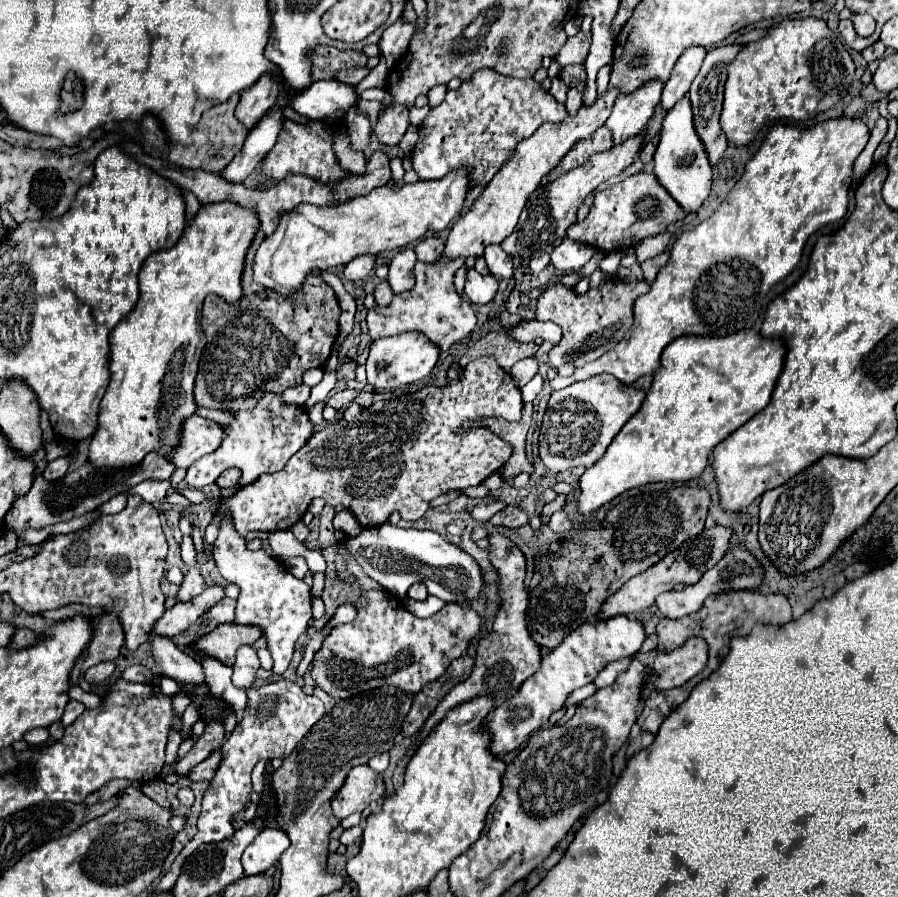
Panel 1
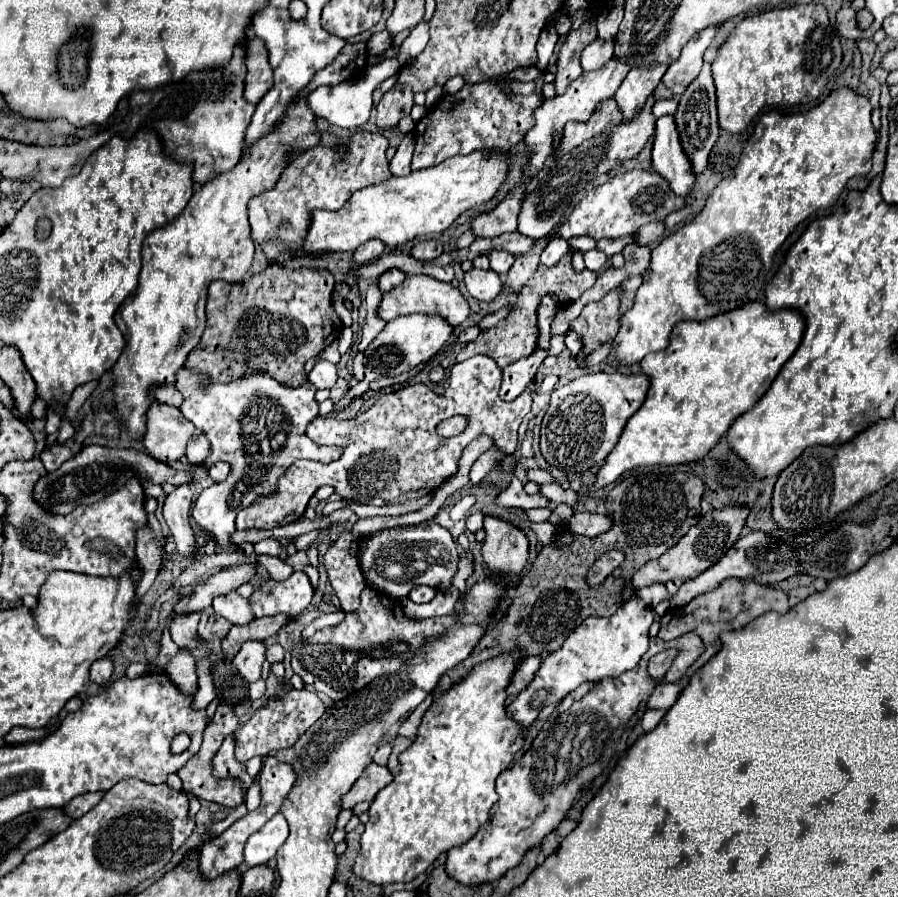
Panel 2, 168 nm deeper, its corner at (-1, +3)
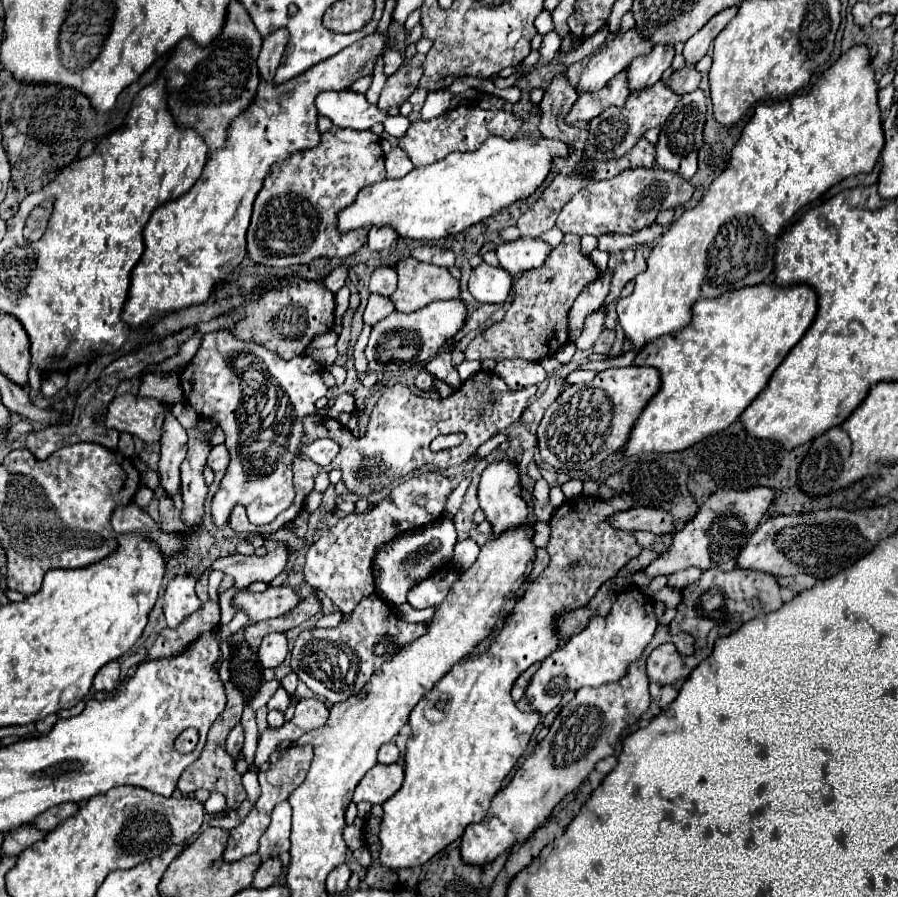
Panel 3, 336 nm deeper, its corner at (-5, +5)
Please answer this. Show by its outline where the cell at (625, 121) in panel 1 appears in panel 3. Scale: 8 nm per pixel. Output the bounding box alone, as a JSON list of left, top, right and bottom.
[628,47,674,93]

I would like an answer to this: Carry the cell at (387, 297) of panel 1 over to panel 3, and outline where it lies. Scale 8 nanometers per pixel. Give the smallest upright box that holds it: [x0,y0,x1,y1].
[364,293,394,327]

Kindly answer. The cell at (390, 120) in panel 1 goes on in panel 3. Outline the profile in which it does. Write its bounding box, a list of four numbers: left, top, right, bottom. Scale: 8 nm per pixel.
[378,63,422,113]

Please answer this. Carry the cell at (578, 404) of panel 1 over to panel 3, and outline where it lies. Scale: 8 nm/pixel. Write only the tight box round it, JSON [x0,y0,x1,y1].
[538,365,658,471]

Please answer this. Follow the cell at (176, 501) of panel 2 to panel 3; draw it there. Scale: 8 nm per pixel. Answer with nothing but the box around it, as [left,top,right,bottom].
[158,415,188,497]

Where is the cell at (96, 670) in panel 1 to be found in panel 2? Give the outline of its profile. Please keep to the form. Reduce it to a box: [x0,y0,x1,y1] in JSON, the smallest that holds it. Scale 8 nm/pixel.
[90,657,114,685]

